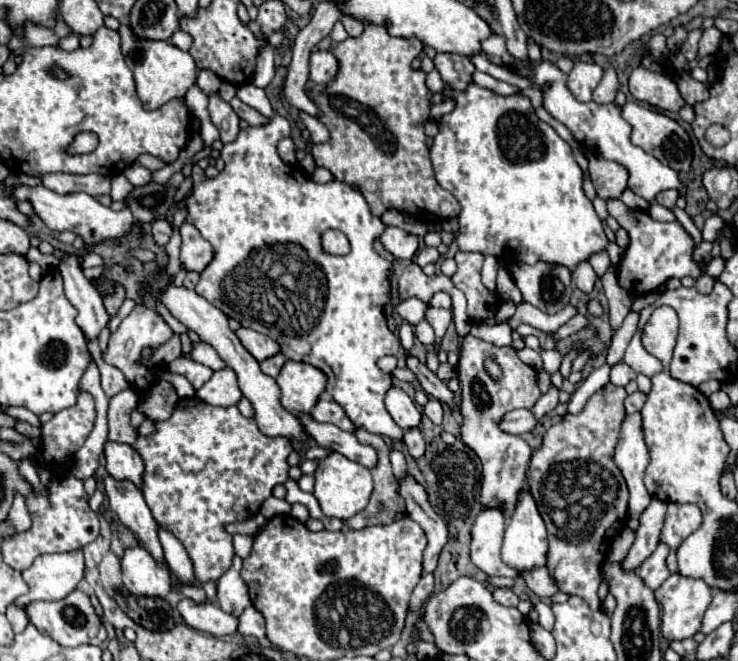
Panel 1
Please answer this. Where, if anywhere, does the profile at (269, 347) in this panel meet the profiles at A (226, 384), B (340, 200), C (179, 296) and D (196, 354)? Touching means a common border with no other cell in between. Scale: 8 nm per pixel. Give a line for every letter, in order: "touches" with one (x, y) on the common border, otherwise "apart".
A: apart
B: touches (263, 334)
C: touches (246, 348)
D: apart

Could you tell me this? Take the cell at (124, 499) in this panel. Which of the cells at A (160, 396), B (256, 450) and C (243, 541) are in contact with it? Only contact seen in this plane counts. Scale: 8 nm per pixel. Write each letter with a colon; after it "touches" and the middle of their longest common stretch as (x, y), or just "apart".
A: apart
B: touches (148, 506)
C: apart

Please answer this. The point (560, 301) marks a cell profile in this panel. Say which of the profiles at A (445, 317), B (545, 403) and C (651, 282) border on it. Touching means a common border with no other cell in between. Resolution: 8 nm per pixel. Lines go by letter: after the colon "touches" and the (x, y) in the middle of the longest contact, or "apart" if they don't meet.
A: apart
B: apart
C: apart

